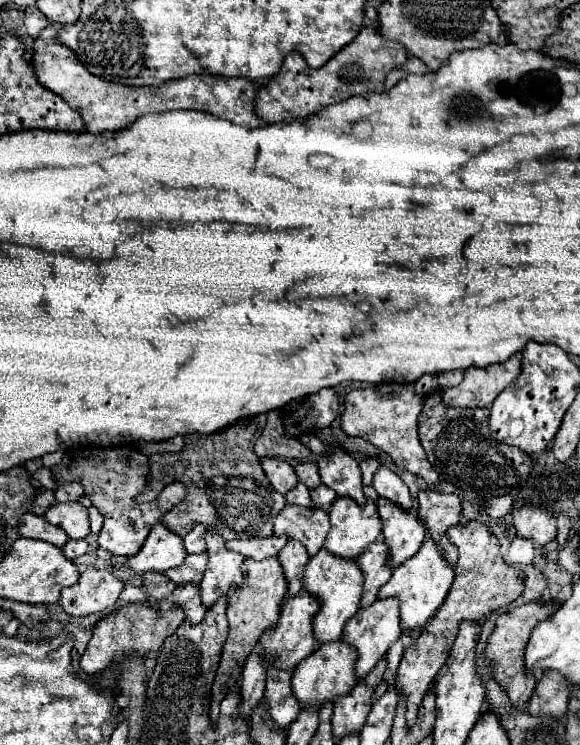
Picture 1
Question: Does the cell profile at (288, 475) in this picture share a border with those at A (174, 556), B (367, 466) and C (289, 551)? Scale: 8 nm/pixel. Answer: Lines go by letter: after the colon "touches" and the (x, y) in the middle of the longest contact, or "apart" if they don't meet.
A: apart
B: apart
C: apart

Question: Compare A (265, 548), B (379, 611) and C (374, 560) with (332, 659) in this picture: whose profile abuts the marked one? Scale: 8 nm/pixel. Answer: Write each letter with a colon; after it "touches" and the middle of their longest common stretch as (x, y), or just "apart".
A: apart
B: touches (354, 659)
C: apart

